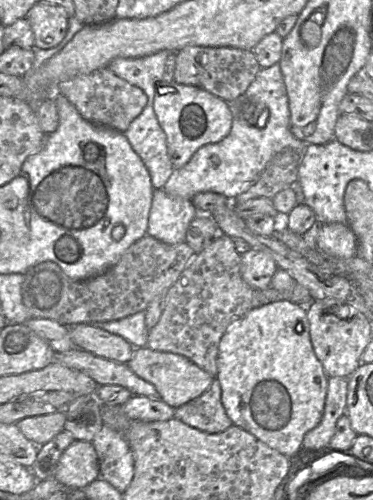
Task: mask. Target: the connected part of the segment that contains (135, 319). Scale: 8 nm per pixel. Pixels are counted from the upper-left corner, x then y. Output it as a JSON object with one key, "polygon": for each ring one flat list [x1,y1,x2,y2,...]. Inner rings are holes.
{"polygon":[[141,311,116,321,85,323,116,334,128,341,134,348,147,345,149,329,146,326,146,312]]}

